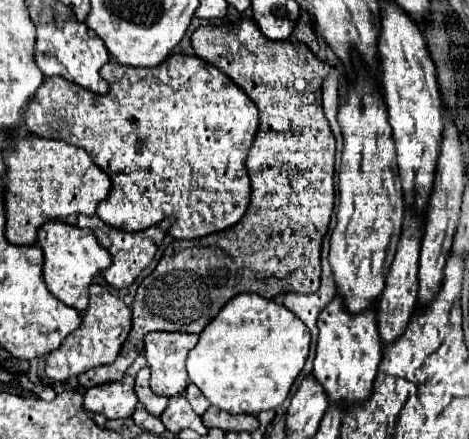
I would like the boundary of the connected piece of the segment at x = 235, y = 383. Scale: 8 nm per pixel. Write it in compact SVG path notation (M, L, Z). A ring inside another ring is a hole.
M238 294L234 296L222 312L202 330L200 340L194 350L190 350L186 360L186 370L190 380L200 388L200 392L210 400L212 406L226 410L230 414L258 414L262 410L278 408L300 374L310 346L310 332L304 322L294 316L286 306L274 300L262 298L258 294Z

